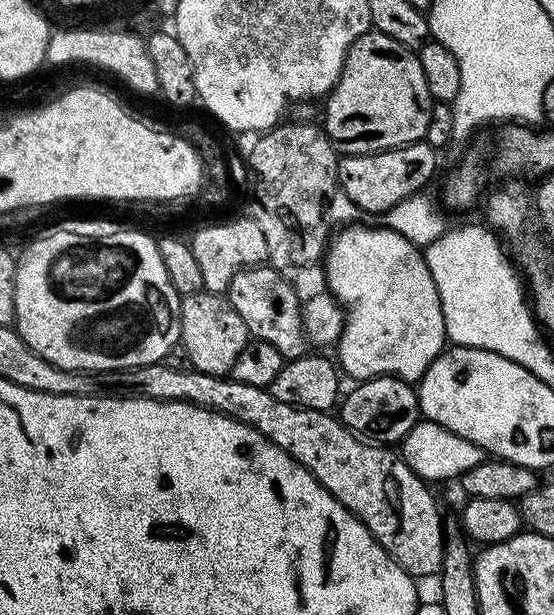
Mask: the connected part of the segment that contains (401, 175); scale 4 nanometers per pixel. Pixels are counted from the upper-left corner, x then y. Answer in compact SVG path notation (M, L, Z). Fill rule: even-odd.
M425 140L409 142L406 146L397 146L391 150L378 150L374 154L347 154L338 160L337 189L343 190L348 200L359 211L367 210L370 214L385 215L388 208L392 208L400 200L409 198L411 194L419 193L422 186L434 174L438 166L439 151L434 149Z

